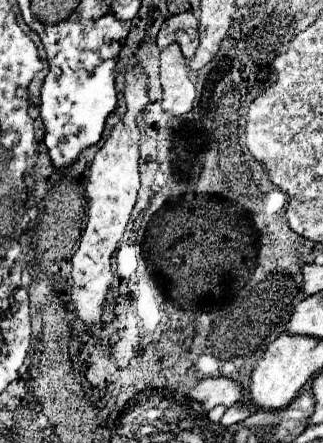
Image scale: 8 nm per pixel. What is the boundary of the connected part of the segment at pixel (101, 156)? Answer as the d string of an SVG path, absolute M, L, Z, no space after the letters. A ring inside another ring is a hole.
M129 70L125 74L125 80L127 80L127 90L125 90L127 114L109 132L107 142L99 148L91 164L89 182L87 182L87 198L89 198L87 228L83 230L79 248L73 256L73 270L71 270L73 278L71 278L69 298L87 334L91 334L91 326L101 324L103 320L101 318L103 306L107 300L107 292L113 284L111 258L119 248L119 242L127 228L131 210L137 200L137 190L139 190L139 150L137 150L139 128L135 124L135 118L143 110L143 106L149 102L149 98L147 98L147 88L143 84L141 74L137 74L135 70Z

